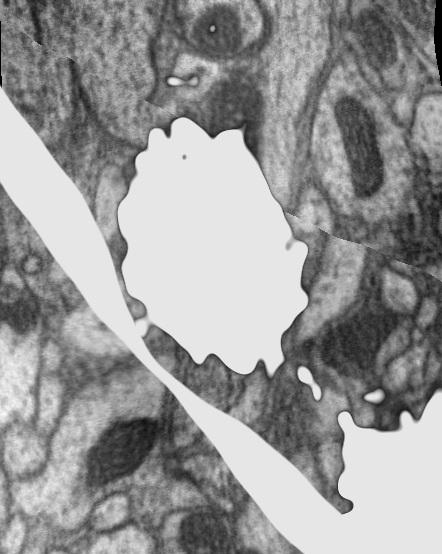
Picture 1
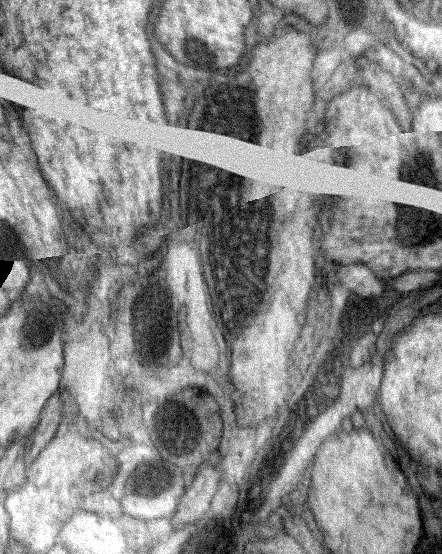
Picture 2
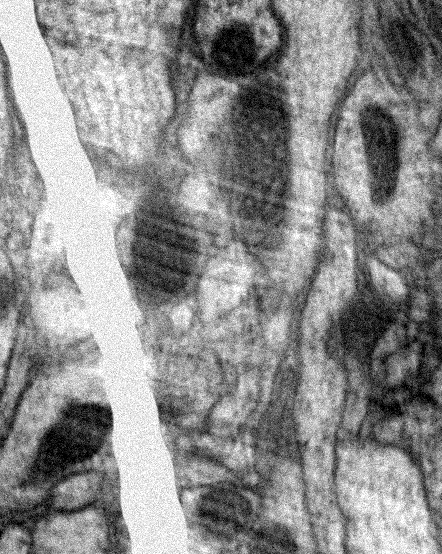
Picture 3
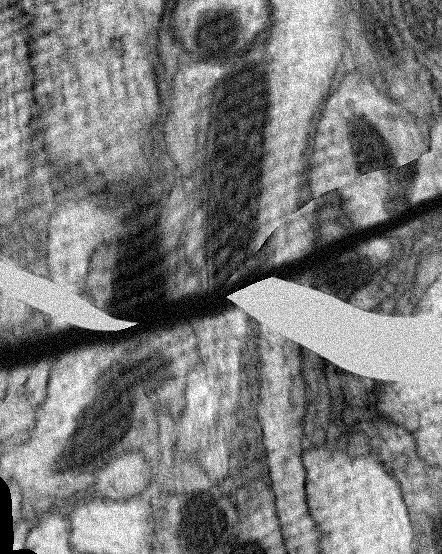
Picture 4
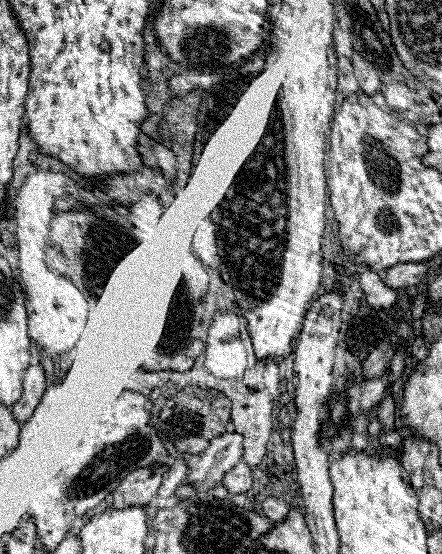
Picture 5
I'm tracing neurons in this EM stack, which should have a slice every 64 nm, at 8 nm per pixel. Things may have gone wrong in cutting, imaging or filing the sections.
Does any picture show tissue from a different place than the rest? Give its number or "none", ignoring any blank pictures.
none

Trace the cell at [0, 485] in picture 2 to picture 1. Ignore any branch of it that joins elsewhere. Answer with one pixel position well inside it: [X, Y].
[24, 450]

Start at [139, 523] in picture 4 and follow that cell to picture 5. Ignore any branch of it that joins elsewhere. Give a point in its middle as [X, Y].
[110, 539]

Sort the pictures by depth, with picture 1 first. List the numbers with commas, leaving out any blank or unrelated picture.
1, 3, 4, 5, 2

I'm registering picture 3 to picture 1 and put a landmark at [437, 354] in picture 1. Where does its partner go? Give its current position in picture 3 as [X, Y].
[433, 350]

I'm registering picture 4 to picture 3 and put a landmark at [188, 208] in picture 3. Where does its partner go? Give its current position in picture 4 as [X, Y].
[176, 226]

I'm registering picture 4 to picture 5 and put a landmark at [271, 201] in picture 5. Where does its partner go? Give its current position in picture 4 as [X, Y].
[247, 178]

